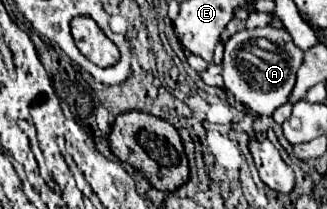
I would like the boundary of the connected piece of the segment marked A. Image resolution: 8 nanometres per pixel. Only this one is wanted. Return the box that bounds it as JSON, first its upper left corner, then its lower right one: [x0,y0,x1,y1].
[223,27,303,117]

